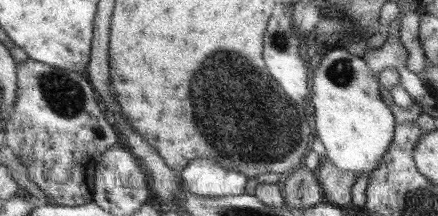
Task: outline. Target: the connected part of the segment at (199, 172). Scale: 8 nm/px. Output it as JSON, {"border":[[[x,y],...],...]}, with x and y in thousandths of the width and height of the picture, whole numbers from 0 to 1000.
{"border":[[[482,736],[434,745],[413,801],[418,861],[432,894],[473,912],[559,898],[564,806],[523,787]]]}

